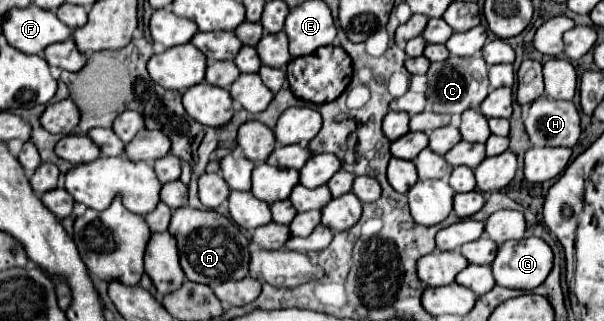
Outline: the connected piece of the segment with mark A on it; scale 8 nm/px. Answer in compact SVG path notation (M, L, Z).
M179 207L173 211L169 231L177 239L181 265L189 281L215 287L221 281L237 281L249 275L249 239L233 221L219 215L217 211Z

